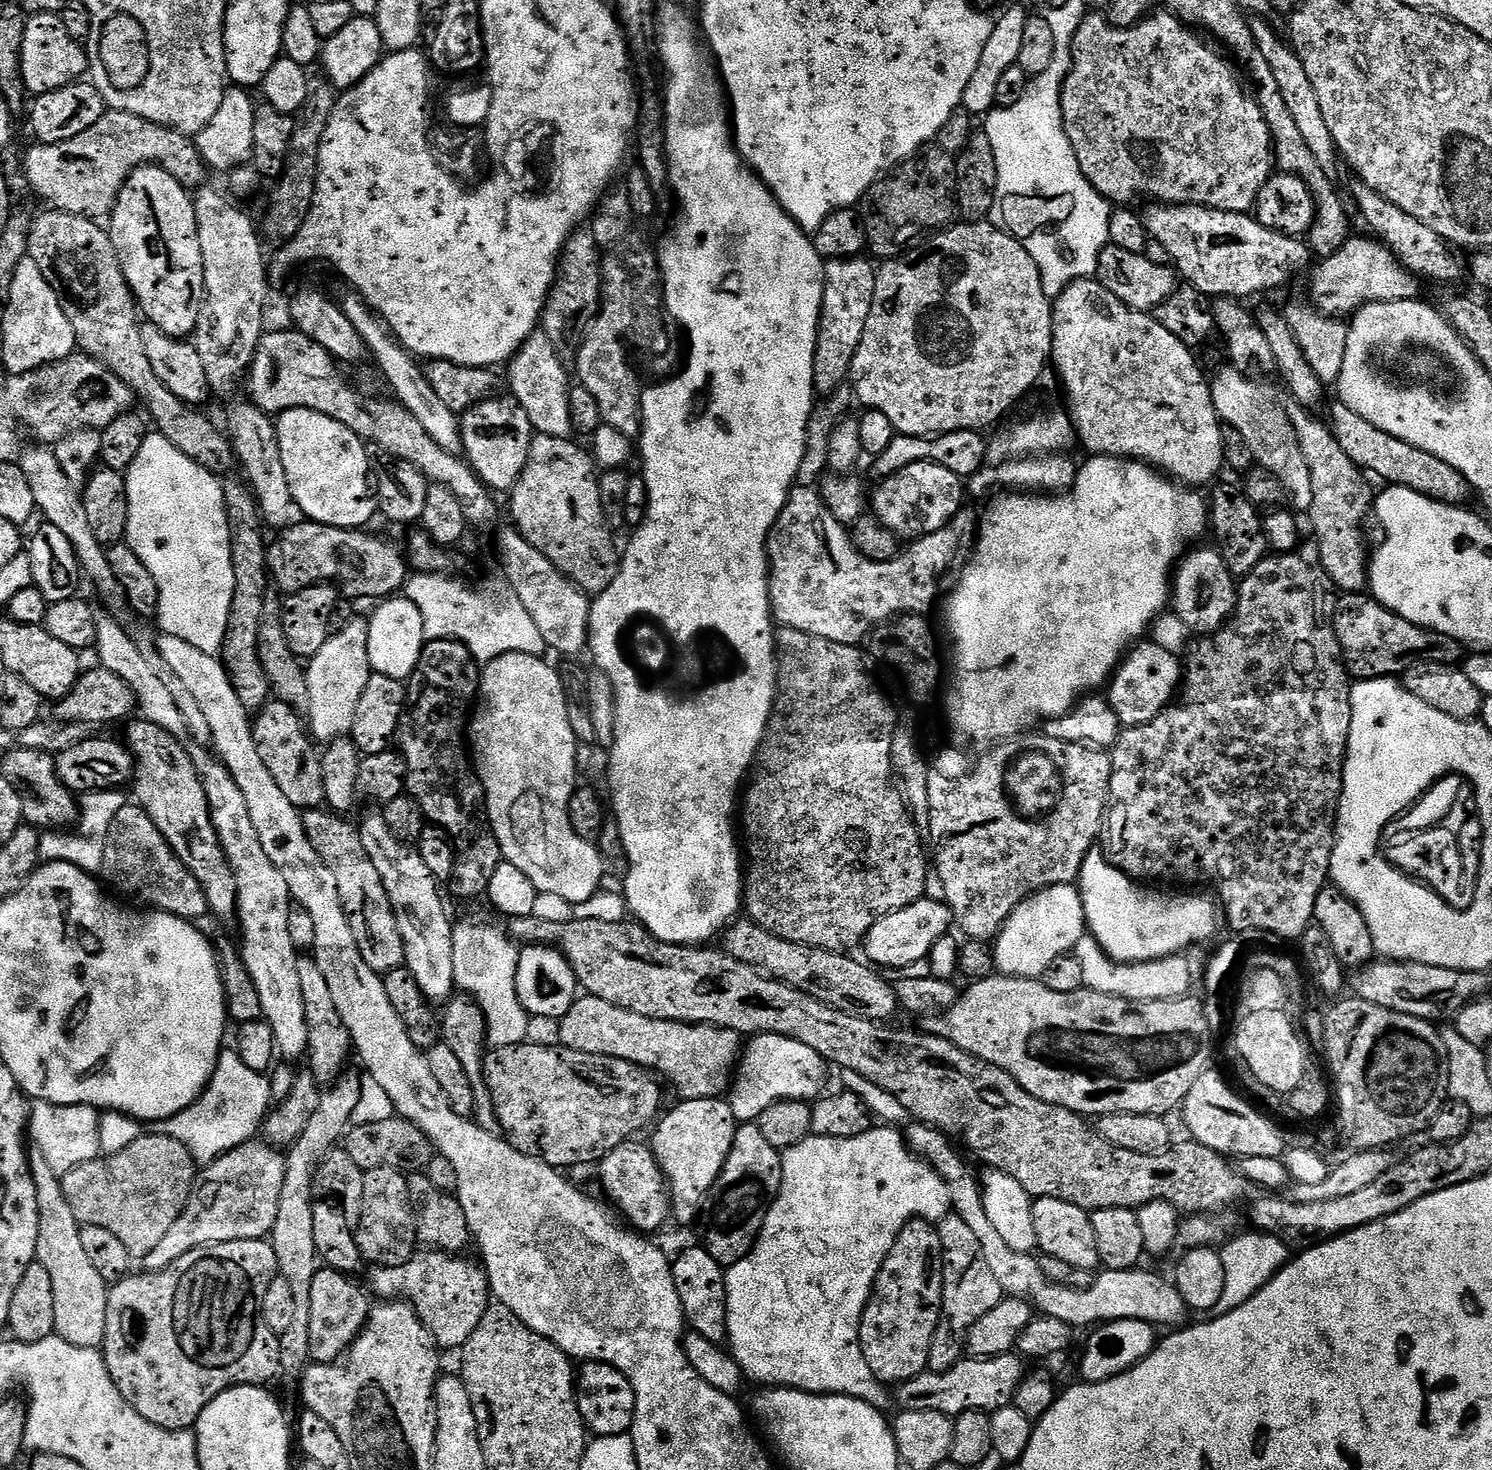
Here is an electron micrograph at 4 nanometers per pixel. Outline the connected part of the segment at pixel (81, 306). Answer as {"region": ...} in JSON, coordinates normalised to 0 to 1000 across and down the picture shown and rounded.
{"region":[[[32,144],[22,149],[17,174],[23,178],[25,184],[28,184],[28,189],[31,189],[40,200],[44,216],[47,216],[47,222],[50,222],[52,237],[79,254],[79,257],[87,263],[89,270],[97,274],[96,280],[104,293],[125,309],[125,312],[133,314],[133,317],[139,321],[155,322],[159,315],[155,300],[148,292],[147,294],[134,279],[114,268],[106,254],[103,254],[101,244],[98,244],[98,235],[95,233],[95,215],[83,188],[80,173],[73,156],[66,155],[64,149],[58,147]]]}

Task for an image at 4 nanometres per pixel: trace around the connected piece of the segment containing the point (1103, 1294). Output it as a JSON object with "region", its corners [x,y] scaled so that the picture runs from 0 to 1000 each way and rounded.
{"region":[[[611,763],[608,765],[607,775],[609,781],[634,804],[638,816],[638,824],[645,829],[645,831],[647,831],[647,834],[650,834],[650,837],[655,841],[655,845],[658,845],[658,853],[661,853],[661,859],[669,875],[672,875],[674,882],[688,884],[696,895],[709,897],[709,899],[714,899],[719,905],[731,904],[750,898],[762,898],[773,902],[791,902],[796,899],[794,897],[798,895],[798,891],[788,873],[785,870],[779,871],[775,865],[766,865],[764,861],[757,864],[738,865],[730,876],[716,876],[714,873],[704,873],[692,852],[677,850],[677,848],[666,837],[657,814],[658,803],[651,801],[643,785],[638,782],[639,776],[633,771],[624,765]]]}

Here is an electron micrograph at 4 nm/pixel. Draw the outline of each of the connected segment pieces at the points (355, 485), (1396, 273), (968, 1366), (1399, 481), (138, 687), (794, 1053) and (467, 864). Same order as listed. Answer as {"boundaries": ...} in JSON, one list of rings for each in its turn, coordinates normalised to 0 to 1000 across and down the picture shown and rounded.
{"boundaries":[[[[207,278],[188,280],[184,288],[194,336],[206,353],[218,358],[244,359],[253,351],[247,305],[237,293]]],[[[907,160],[882,185],[879,190],[879,206],[888,215],[905,216],[914,207],[940,205],[952,201],[952,191],[936,177],[932,169],[916,160]]],[[[683,922],[647,924],[633,933],[619,933],[610,937],[607,941],[600,942],[599,952],[605,960],[626,959],[637,964],[645,961],[666,961],[676,957],[680,953],[682,943],[687,937],[687,926]]],[[[897,273],[893,275],[891,290],[894,298],[897,298],[897,303],[899,303],[899,306],[902,306],[902,309],[905,309],[906,314],[915,322],[920,324],[926,324],[928,330],[944,332],[967,343],[981,344],[985,342],[984,339],[987,339],[986,331],[983,328],[983,325],[980,325],[980,322],[977,322],[977,320],[975,320],[975,317],[969,317],[966,312],[961,312],[961,309],[956,309],[956,306],[950,306],[950,303],[945,303],[918,290],[918,287],[908,282],[905,276]]],[[[74,418],[69,418],[64,419],[63,444],[67,448],[65,449],[66,454],[74,456],[74,459],[79,459],[79,461],[82,461],[82,464],[84,464],[84,467],[90,469],[91,480],[96,489],[103,491],[103,494],[109,494],[109,497],[114,499],[123,501],[126,498],[126,495],[113,468],[107,463],[106,459],[103,459],[103,455],[98,451],[98,448],[95,448],[95,442],[92,442],[91,435],[80,425],[81,422]]],[[[521,703],[503,705],[487,746],[488,752],[492,755],[492,761],[495,763],[507,763],[511,755],[516,755],[516,752],[525,748],[546,749],[553,742],[552,727],[552,720],[543,714],[543,712],[538,712],[538,709]]],[[[288,435],[285,437],[280,448],[280,453],[272,463],[273,478],[265,497],[265,505],[271,514],[273,524],[273,541],[278,543],[283,548],[285,556],[289,560],[300,565],[303,575],[306,576],[306,588],[302,599],[303,607],[308,612],[319,612],[326,607],[328,597],[336,586],[335,576],[330,567],[330,560],[327,558],[327,548],[324,546],[324,535],[319,527],[314,507],[312,505],[312,496],[315,492],[315,485],[320,476],[322,469],[322,452],[315,442],[307,435]]]]}

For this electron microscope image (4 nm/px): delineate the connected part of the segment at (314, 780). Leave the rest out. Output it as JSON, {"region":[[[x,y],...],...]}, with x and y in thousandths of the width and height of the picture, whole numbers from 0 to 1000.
{"region":[[[183,476],[171,485],[169,499],[173,507],[173,513],[176,518],[178,518],[178,524],[181,524],[189,540],[192,540],[192,543],[194,543],[194,546],[197,546],[200,550],[208,551],[215,549],[217,547],[214,520],[216,514],[205,495],[204,488],[194,480]]]}

